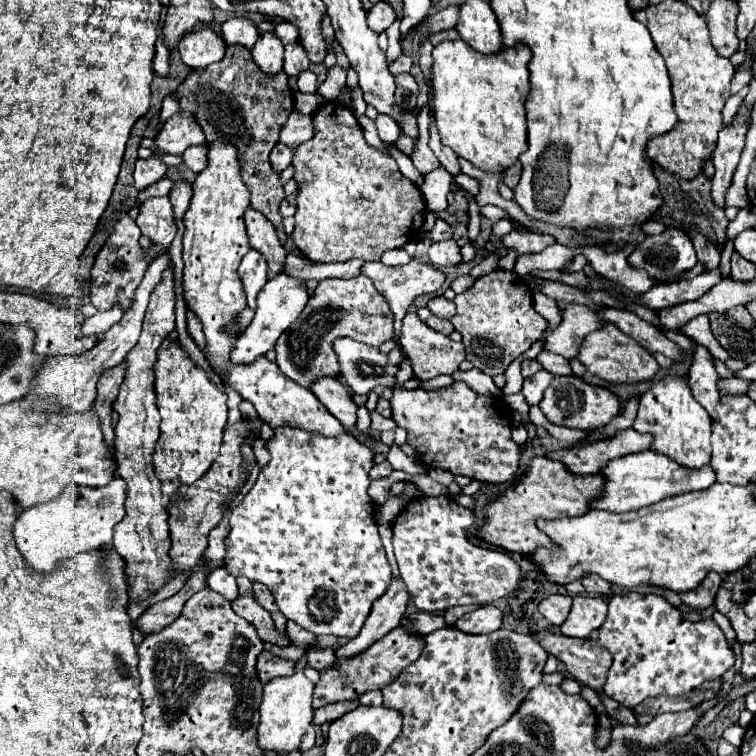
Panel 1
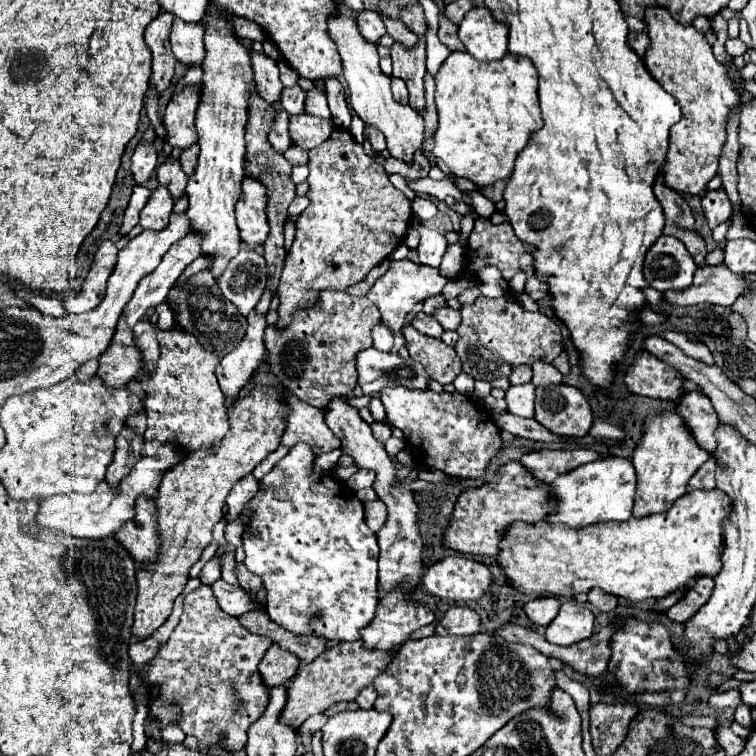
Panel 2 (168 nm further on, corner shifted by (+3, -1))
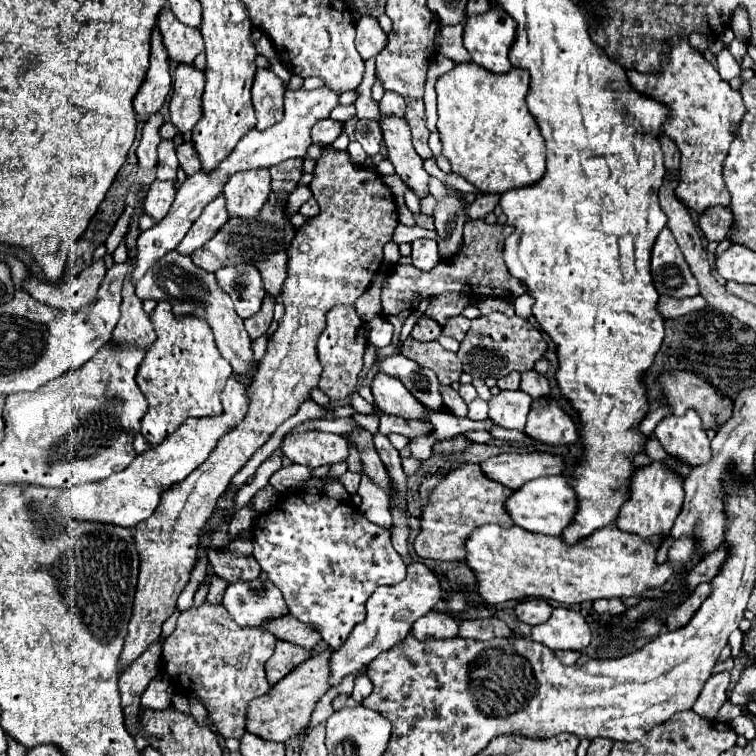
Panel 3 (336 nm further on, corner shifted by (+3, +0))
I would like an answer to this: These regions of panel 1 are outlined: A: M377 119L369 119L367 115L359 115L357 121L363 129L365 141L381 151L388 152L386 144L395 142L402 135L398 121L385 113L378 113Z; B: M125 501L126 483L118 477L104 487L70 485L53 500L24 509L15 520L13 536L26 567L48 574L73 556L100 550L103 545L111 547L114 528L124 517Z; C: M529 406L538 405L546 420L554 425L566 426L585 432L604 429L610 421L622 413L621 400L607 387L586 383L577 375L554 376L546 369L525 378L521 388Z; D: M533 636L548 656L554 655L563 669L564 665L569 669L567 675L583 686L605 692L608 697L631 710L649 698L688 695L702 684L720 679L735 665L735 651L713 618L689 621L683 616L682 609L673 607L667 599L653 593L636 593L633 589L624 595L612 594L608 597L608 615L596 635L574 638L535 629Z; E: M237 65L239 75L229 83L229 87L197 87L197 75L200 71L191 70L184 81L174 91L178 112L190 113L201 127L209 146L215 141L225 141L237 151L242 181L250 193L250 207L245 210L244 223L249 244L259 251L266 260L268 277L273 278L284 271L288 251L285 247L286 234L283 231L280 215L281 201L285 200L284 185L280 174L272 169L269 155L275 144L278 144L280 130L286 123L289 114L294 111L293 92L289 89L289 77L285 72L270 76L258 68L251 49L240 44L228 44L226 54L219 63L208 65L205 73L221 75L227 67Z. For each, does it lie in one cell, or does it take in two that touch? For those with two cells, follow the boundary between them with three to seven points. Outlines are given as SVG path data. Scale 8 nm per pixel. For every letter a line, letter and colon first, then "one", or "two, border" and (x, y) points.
A: two, border (374, 120), (377, 135), (385, 144)
B: one
C: two, border (554, 376), (543, 391), (538, 403), (539, 405)
D: two, border (596, 634), (599, 643), (611, 656), (611, 663), (601, 690)
E: two, border (250, 207), (258, 210), (274, 226), (279, 240), (284, 244)

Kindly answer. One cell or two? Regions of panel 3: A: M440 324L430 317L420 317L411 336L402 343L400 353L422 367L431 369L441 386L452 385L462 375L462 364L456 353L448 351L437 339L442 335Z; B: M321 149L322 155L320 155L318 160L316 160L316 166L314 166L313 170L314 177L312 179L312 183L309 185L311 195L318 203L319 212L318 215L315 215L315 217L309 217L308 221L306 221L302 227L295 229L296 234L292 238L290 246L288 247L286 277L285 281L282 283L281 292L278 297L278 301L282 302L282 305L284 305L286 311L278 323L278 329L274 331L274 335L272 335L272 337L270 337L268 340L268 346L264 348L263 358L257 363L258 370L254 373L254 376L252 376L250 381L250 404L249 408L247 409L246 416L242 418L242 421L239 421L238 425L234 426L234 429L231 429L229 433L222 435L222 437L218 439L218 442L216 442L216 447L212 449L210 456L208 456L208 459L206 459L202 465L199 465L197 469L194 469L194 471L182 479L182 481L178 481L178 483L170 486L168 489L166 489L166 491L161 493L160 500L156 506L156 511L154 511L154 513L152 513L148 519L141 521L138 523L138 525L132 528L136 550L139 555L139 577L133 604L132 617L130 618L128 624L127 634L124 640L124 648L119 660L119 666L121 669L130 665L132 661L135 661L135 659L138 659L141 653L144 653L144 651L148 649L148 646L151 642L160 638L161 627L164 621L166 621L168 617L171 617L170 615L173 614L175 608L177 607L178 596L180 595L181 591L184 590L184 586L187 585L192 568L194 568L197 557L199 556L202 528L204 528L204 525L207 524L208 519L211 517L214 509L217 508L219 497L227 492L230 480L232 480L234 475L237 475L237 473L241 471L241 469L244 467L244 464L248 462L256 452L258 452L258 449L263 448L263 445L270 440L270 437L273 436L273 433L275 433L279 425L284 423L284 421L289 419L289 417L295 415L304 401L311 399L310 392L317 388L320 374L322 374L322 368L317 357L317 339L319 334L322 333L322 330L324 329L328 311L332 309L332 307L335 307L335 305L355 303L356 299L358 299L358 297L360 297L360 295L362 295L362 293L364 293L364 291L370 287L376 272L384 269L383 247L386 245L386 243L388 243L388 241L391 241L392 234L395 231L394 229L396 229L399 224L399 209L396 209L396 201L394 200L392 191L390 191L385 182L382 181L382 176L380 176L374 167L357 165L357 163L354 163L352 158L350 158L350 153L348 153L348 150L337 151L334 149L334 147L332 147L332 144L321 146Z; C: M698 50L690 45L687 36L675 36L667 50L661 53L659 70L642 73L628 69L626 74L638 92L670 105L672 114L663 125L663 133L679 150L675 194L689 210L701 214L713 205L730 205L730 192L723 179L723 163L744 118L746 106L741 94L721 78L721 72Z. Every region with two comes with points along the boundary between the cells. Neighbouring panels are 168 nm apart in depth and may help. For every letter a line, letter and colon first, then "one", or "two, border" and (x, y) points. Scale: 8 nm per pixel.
A: two, border (410, 336), (423, 341), (436, 340)
B: one
C: one

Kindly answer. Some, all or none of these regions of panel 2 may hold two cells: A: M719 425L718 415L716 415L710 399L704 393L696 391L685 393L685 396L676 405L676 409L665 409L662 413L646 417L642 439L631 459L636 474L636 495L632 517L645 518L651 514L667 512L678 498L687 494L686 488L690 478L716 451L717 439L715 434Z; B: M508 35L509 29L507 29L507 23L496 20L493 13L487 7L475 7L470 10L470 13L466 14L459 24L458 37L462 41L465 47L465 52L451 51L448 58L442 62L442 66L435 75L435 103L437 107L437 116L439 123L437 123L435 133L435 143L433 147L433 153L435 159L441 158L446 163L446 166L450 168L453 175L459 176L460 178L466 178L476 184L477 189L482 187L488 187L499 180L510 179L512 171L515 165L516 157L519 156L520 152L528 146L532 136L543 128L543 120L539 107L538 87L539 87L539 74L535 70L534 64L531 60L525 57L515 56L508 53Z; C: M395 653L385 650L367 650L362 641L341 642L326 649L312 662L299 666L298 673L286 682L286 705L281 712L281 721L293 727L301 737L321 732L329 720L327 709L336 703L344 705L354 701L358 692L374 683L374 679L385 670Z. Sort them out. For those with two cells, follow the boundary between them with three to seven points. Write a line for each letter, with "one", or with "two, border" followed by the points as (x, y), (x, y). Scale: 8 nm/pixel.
A: two, border (676, 409), (675, 412), (693, 439), (710, 454)
B: two, border (465, 51), (481, 61), (500, 59), (507, 53)
C: two, border (325, 712), (312, 715), (298, 731)

